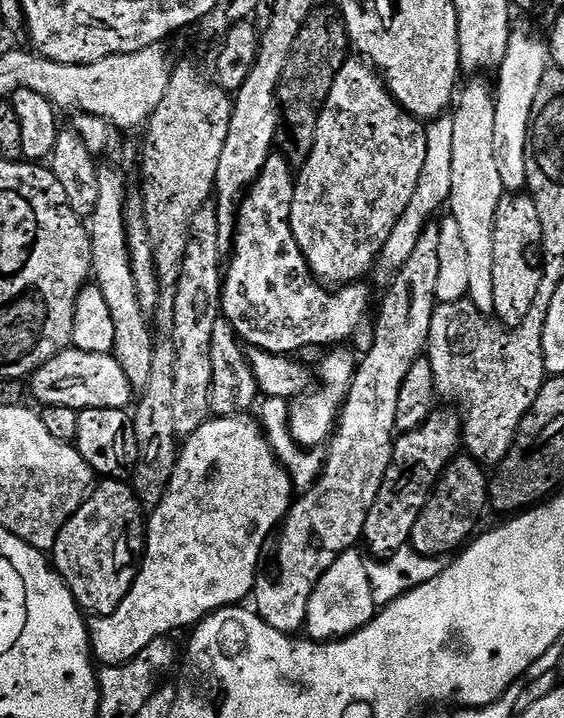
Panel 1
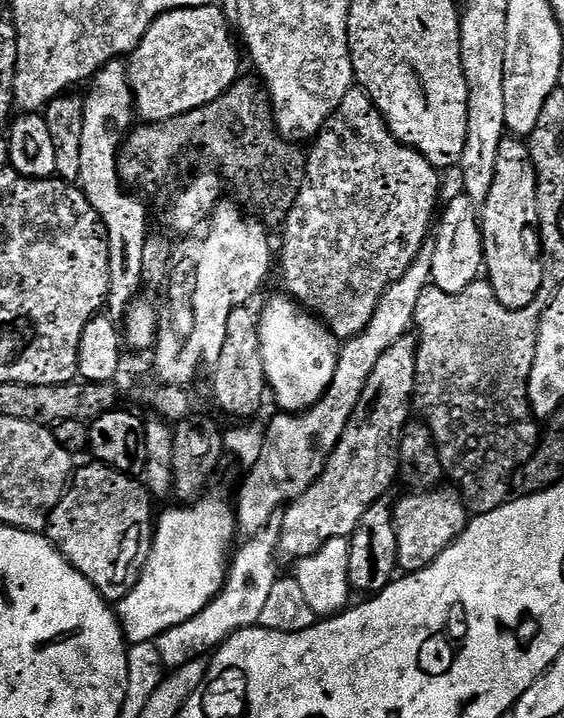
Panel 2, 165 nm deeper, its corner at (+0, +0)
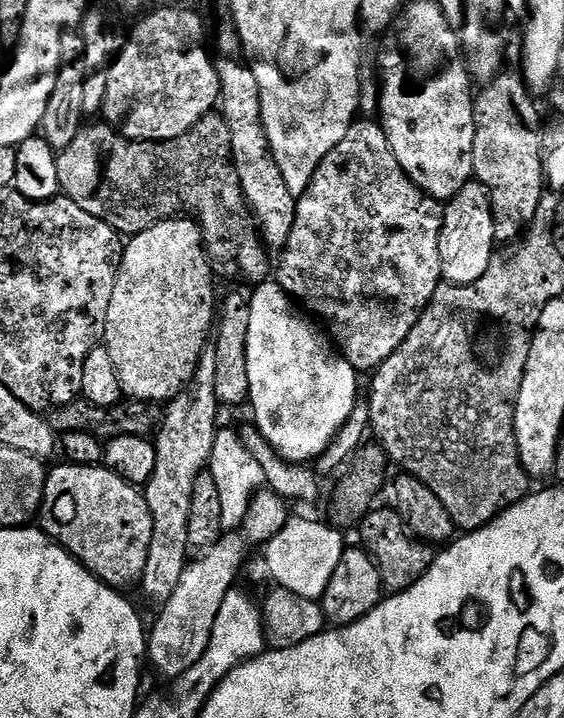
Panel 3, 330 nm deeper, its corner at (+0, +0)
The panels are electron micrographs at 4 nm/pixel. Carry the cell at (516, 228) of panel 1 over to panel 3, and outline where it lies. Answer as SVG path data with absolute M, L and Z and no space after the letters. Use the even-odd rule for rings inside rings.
M509 70L501 71L499 76L487 81L484 88L475 93L476 133L474 134L474 154L472 155L472 175L488 190L488 199L492 202L492 222L497 241L519 241L525 235L534 214L538 210L540 200L546 191L544 174L544 158L540 146L541 133L534 129L540 124L540 116L536 113L536 104L531 100L530 90L519 75Z

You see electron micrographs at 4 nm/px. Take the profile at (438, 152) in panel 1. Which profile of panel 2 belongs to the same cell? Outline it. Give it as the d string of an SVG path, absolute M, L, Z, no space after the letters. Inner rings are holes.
M425 242L406 274L391 284L386 294L382 294L374 310L374 318L370 318L370 326L366 326L366 330L362 330L362 334L354 339L343 341L336 358L334 378L324 391L324 397L305 412L276 414L269 422L268 429L263 429L264 445L258 462L253 468L247 469L248 477L240 488L240 497L234 500L236 523L245 537L255 535L269 521L274 510L297 500L322 474L334 446L338 446L338 438L342 438L342 430L346 430L346 422L350 422L358 406L358 398L362 398L370 370L374 370L378 358L382 358L382 354L386 354L386 350L390 350L390 346L413 327L418 297L424 288L432 284L435 249L435 243Z

